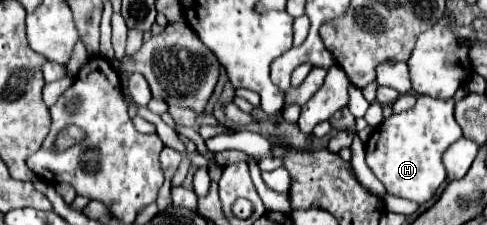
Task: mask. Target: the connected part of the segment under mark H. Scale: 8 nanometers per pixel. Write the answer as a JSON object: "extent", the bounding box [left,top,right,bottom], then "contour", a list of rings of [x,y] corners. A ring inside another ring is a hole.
{"extent":[366,95,462,203],"contour":[[[418,95],[410,111],[384,119],[366,141],[366,163],[384,183],[386,191],[416,203],[426,203],[446,181],[442,163],[444,151],[462,137],[462,129],[454,119],[454,99],[434,99]]]}

